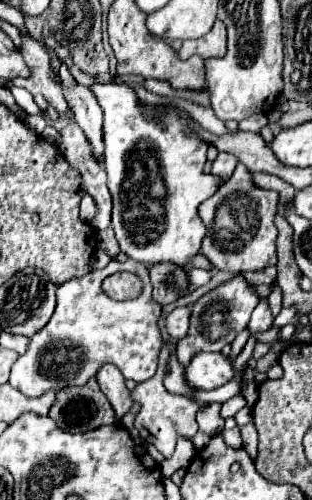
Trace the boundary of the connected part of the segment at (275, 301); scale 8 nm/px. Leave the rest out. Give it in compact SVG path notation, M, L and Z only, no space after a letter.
M275 281L275 285L271 285L271 293L269 293L269 305L271 305L273 315L279 315L279 311L281 311L281 297L283 297L283 291L281 291L279 283Z

